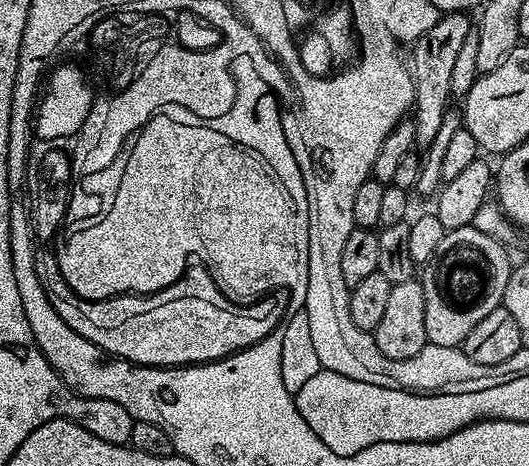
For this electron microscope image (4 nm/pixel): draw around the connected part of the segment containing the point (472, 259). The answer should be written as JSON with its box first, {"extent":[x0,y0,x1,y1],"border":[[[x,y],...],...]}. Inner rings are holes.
{"extent":[420,224,512,347],"border":[[[472,224],[446,231],[432,260],[425,263],[423,270],[426,271],[420,274],[424,288],[424,332],[429,345],[461,347],[468,332],[472,332],[488,312],[502,306],[512,269],[506,250],[497,238],[484,236],[484,232]]]}

